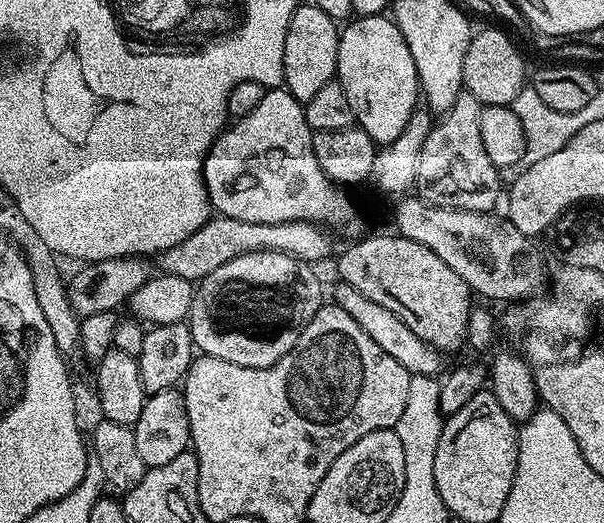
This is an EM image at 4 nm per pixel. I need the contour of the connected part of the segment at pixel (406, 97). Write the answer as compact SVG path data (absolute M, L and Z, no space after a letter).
M392 16L357 17L349 23L340 30L335 77L347 91L354 122L378 147L389 145L399 139L419 105L415 59L411 59L411 47Z

